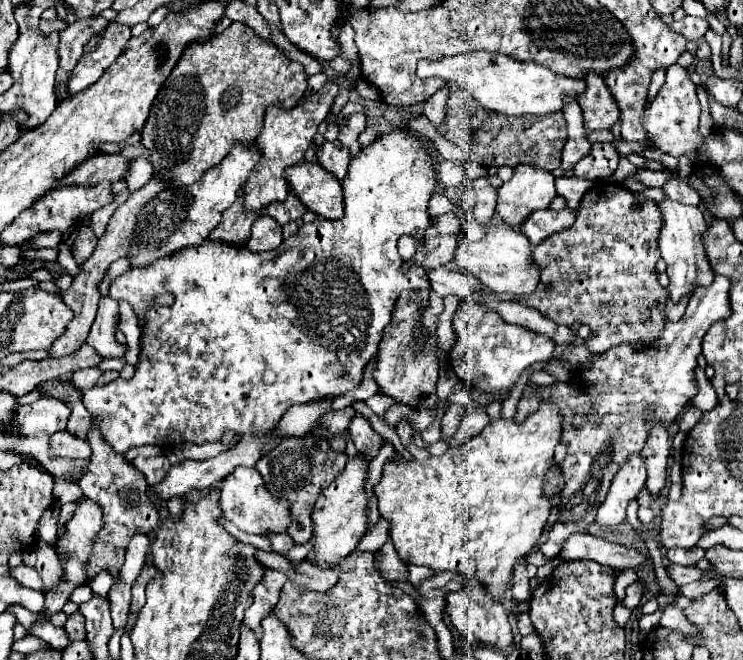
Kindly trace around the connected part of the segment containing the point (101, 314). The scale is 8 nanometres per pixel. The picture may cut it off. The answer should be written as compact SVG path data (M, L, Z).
M100 302L98 314L96 314L96 320L86 338L86 344L96 348L96 352L102 358L122 358L128 350L126 344L118 344L114 338L116 322L118 322L118 310Z

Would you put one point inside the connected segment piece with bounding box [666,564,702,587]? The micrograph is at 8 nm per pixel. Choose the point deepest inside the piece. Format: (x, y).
(681, 575)

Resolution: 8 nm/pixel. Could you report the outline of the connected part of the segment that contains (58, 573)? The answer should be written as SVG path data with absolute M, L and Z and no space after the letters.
M38 540L38 542L34 544L34 552L36 552L36 556L38 556L34 568L38 568L38 574L40 574L42 580L44 580L44 590L42 590L42 592L46 592L48 588L54 588L56 584L62 582L64 568L62 568L62 564L60 564L60 560L58 560L58 554L56 554L54 546Z

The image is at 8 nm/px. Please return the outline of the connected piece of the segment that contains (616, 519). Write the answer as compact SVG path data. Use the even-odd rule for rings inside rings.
M630 456L630 460L620 468L618 476L612 480L604 504L598 508L596 524L618 530L626 522L626 508L630 500L636 500L646 482L646 468L642 468L642 456Z

